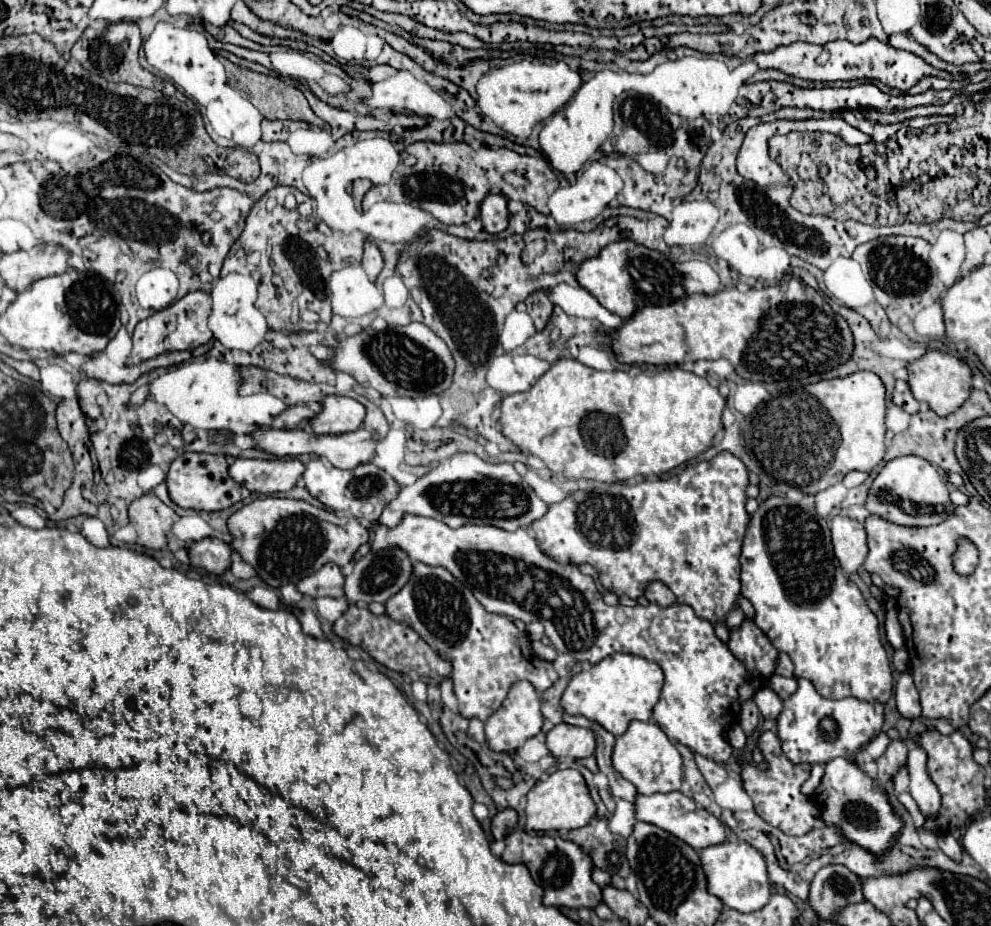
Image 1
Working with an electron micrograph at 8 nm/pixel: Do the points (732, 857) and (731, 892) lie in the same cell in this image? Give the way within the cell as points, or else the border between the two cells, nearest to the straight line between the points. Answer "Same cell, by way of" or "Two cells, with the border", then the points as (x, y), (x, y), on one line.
Same cell, by way of (732, 875)

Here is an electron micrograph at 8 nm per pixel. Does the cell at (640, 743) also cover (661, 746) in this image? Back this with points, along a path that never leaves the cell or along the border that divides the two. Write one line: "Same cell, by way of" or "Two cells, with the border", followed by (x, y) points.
Same cell, by way of (651, 743)

